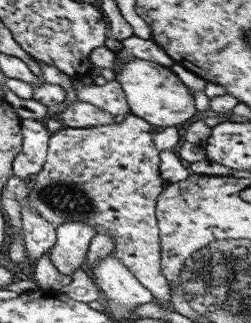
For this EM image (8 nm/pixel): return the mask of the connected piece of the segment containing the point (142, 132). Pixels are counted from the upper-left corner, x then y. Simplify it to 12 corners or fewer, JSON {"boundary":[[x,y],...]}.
{"boundary":[[156,128],[52,133],[28,205],[84,221],[157,305],[171,302],[155,212]]}

